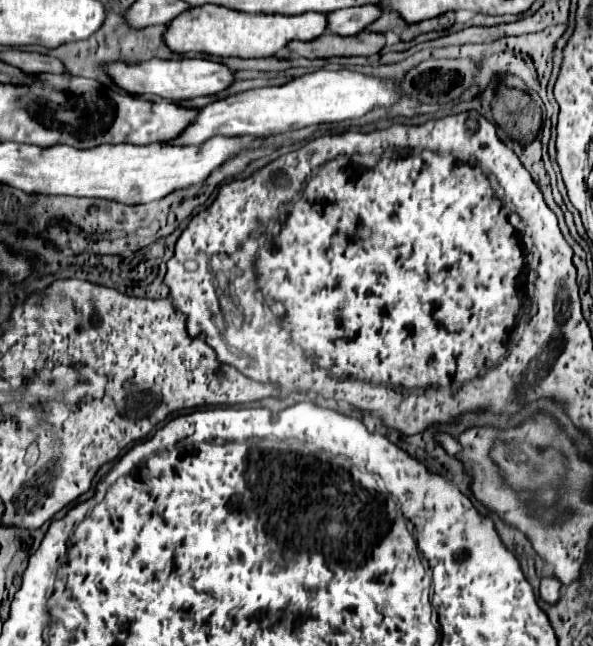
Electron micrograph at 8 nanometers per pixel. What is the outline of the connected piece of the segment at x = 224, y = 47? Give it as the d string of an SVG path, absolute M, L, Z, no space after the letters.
M203 5L191 7L177 15L177 19L169 21L163 41L171 51L183 53L205 53L213 57L269 57L285 47L289 41L309 41L317 39L317 35L325 33L325 15L321 13L301 13L301 15L251 15L239 13L221 5Z

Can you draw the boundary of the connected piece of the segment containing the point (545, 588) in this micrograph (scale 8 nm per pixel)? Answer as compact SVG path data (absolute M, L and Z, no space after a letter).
M543 577L541 587L539 587L539 595L543 601L553 605L559 599L559 589L561 589L561 581L557 577Z

